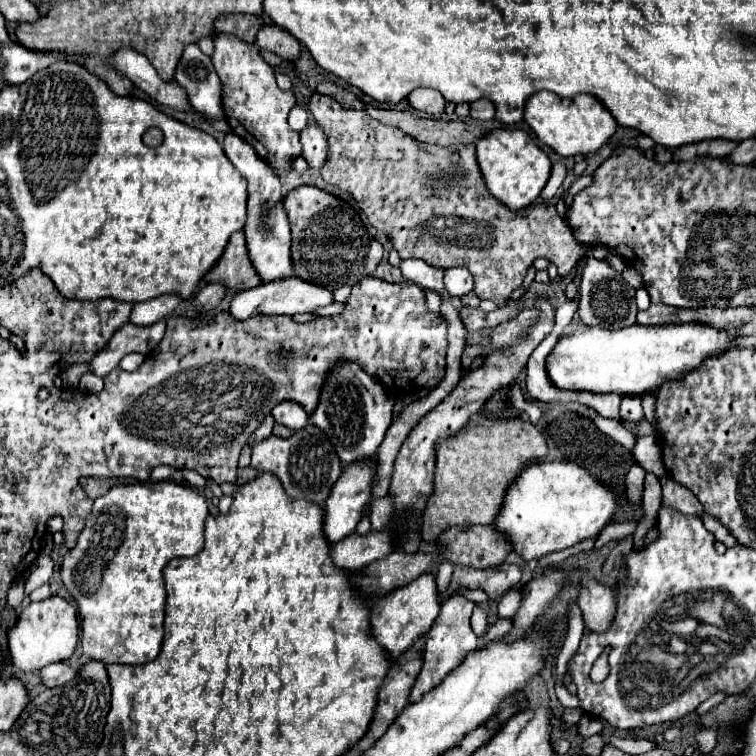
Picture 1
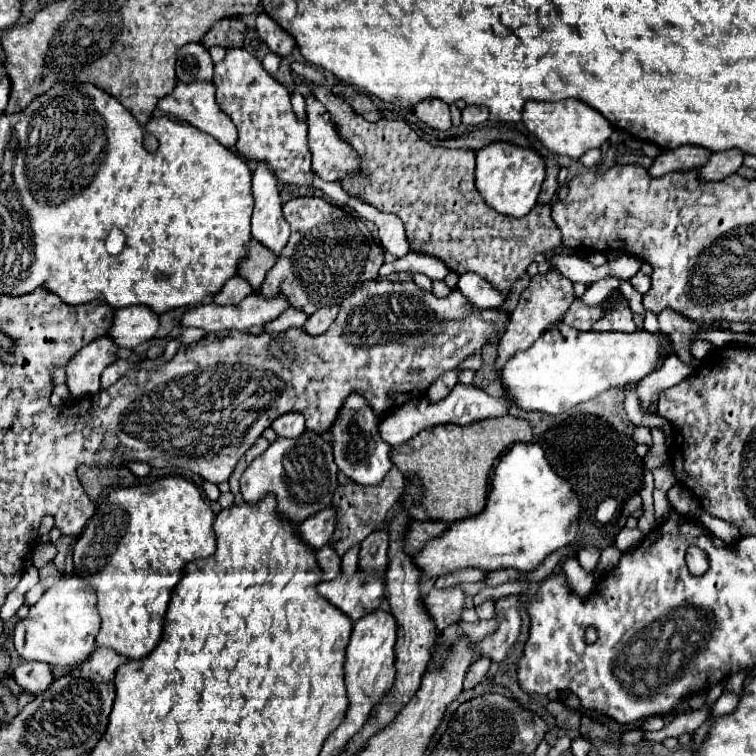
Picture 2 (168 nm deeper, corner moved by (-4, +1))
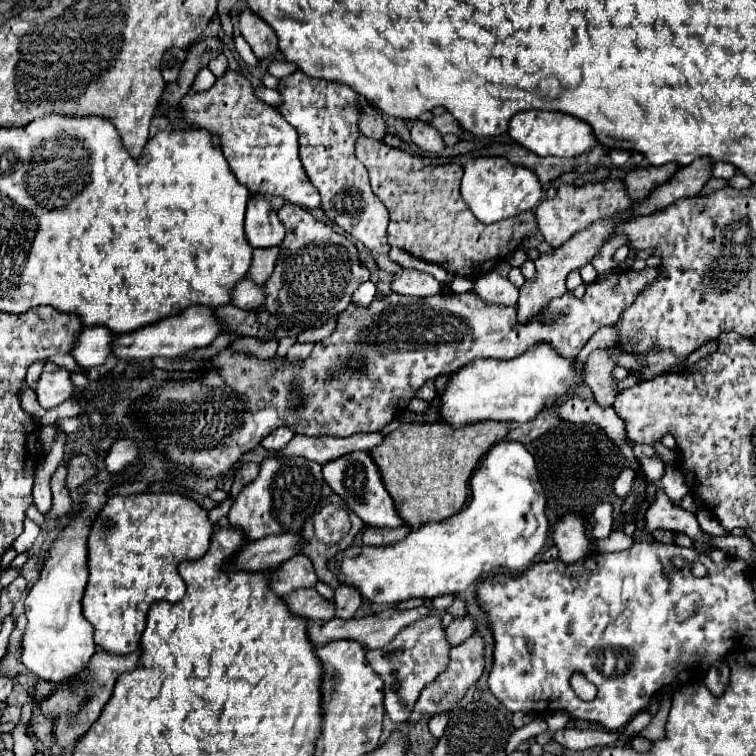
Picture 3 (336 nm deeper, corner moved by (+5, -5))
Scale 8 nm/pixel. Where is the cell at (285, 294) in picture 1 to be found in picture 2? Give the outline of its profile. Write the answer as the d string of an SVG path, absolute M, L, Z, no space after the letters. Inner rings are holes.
M257 291L245 297L245 301L237 305L197 305L187 309L179 321L181 327L199 327L207 333L211 331L229 331L229 329L251 329L255 325L265 325L279 317L289 303L285 297L275 297L273 301L265 301Z

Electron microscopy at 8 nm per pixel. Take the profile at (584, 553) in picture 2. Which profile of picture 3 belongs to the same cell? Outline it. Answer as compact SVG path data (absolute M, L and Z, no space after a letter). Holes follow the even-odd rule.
M564 515L556 523L552 541L558 547L564 563L578 563L590 555L590 541L584 533L584 521L576 515Z

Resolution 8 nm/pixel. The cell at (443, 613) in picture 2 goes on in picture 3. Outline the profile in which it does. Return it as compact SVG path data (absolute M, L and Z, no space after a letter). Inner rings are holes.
M418 607L418 609L408 609L408 611L400 611L400 609L386 609L382 613L374 613L374 615L366 615L362 619L330 619L330 621L310 621L308 623L308 633L310 639L316 647L322 647L324 643L336 641L336 639L354 639L360 641L362 645L366 645L368 649L380 649L386 643L390 643L404 627L410 627L412 623L416 623L418 619L426 619L430 617L432 611L428 607Z

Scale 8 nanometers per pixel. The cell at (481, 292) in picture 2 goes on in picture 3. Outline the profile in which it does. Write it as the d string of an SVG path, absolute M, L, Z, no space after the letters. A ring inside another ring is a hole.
M496 271L476 279L470 291L476 293L484 303L498 303L510 307L518 301L518 289L512 287L512 283Z

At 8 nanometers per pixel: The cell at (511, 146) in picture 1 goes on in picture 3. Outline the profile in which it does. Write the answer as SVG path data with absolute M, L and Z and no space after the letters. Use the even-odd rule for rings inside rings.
M474 157L464 165L462 199L482 223L496 223L522 211L530 211L538 205L540 197L542 189L538 177L526 167L512 165L506 157Z

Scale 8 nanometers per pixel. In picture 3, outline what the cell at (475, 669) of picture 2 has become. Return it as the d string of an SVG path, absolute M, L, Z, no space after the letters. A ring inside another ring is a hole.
M450 713L434 716L429 721L429 731L435 739L439 739L444 734L448 724Z

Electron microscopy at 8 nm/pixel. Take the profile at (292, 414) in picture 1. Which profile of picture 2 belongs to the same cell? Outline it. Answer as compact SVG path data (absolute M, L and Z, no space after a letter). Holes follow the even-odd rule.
M289 413L285 417L277 417L277 421L273 421L271 429L277 433L277 437L295 439L305 431L305 419L301 413Z

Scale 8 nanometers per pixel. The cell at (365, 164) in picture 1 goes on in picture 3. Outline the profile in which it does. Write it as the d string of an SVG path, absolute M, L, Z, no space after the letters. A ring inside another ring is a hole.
M364 135L356 141L356 157L370 173L372 191L392 215L388 243L428 263L444 267L450 275L478 279L516 251L526 237L538 233L538 223L532 211L504 219L498 225L480 223L460 197L460 165L424 165L420 157Z

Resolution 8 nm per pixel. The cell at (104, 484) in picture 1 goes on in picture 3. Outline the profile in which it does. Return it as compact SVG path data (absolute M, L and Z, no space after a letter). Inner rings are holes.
M74 455L68 461L68 477L66 477L66 487L70 491L74 491L76 487L80 487L82 483L86 483L88 479L92 479L96 475L96 467L92 465L92 461L86 455Z

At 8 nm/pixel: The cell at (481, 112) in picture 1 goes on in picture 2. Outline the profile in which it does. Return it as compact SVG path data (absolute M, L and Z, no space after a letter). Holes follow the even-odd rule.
M465 107L463 111L461 111L461 121L463 121L463 125L467 125L467 127L475 127L475 125L481 125L481 123L485 123L489 119L489 111L487 109L481 109L481 107Z

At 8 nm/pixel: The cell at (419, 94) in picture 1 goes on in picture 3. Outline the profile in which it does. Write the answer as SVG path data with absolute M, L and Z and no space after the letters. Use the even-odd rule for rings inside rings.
M416 119L412 123L412 141L420 149L430 151L430 153L440 153L446 147L442 141L442 135L436 131L436 127L432 127L428 121L422 121L422 119Z

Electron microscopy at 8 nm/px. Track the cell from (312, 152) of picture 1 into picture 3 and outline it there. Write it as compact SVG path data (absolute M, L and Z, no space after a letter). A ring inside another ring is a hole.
M294 71L292 75L280 79L282 103L280 113L300 135L300 159L304 171L312 185L322 197L322 209L328 219L340 225L348 235L362 241L374 255L376 265L390 275L402 271L400 265L388 259L388 209L372 193L368 171L354 155L354 143L360 135L358 131L358 93L346 85L316 79L304 75L304 71Z

